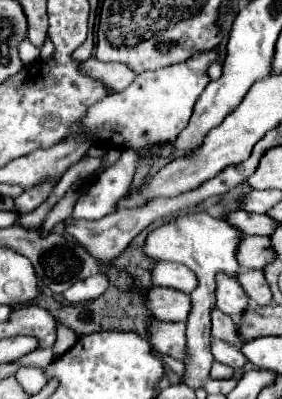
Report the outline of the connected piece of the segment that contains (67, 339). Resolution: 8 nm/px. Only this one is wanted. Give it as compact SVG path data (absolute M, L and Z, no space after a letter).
M58 325L58 339L56 339L56 345L54 345L54 355L62 355L70 347L74 347L74 343L76 343L76 333L68 327Z

